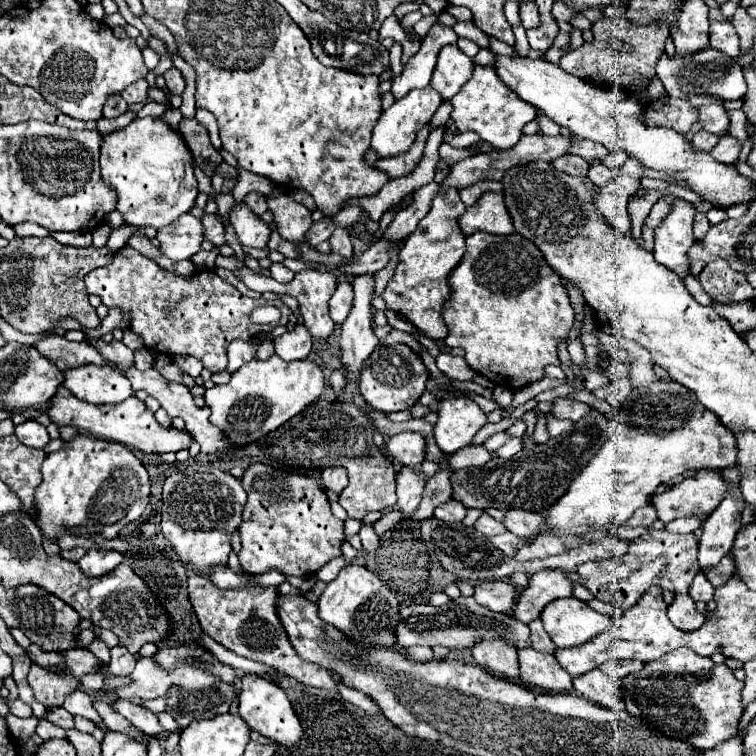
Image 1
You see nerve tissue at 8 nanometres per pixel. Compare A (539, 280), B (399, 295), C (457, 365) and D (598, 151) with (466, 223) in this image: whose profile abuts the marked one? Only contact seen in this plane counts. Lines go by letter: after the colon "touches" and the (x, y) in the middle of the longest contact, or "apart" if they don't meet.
A: touches (490, 233)
B: touches (459, 224)
C: apart
D: apart

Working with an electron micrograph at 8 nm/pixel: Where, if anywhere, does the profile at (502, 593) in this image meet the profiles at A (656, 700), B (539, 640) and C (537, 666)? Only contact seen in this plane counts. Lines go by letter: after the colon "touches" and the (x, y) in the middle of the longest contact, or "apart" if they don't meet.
A: apart
B: apart
C: apart

